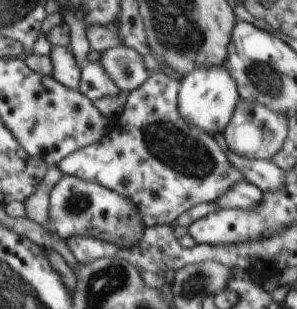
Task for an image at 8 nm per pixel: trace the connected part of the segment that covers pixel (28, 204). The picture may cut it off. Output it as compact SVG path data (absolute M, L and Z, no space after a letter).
M58 165L51 166L47 169L46 174L43 176L41 183L36 187L24 202L25 216L38 222L42 226L48 226L49 216L49 194L52 187L64 176L63 172L59 169Z

